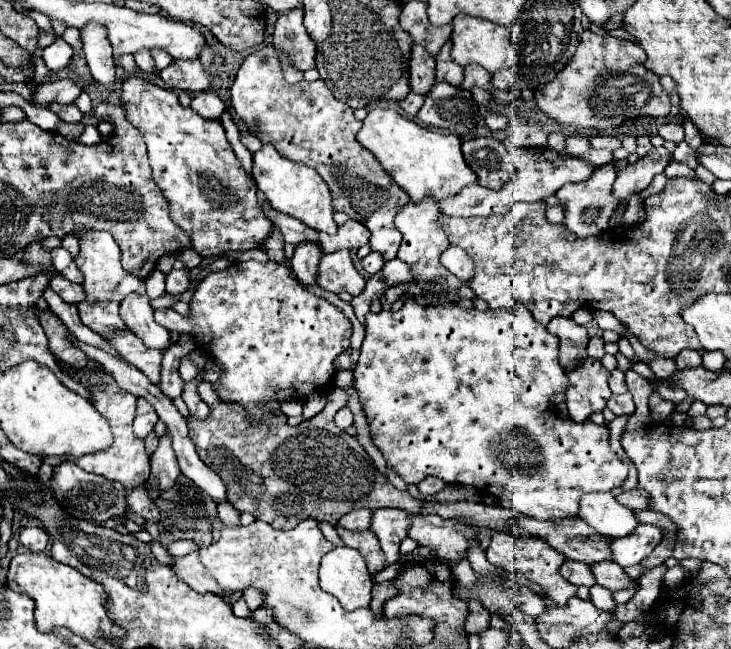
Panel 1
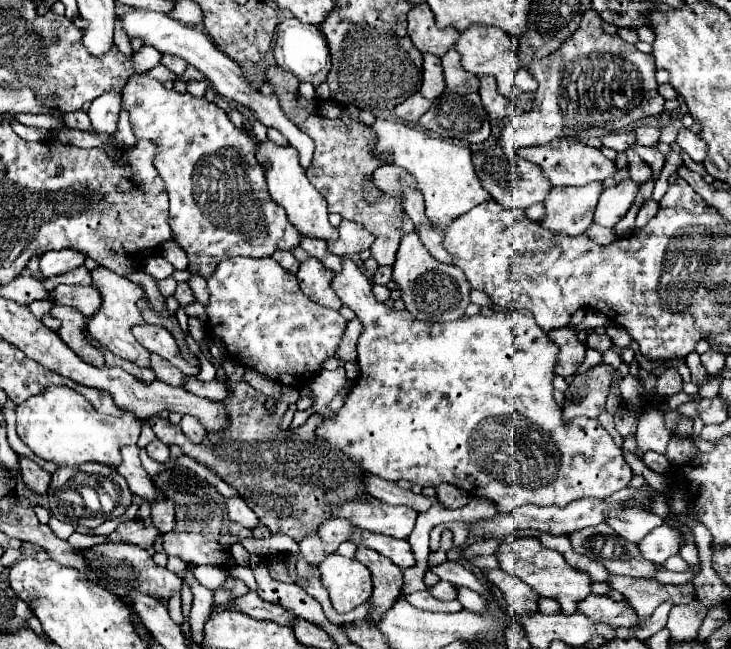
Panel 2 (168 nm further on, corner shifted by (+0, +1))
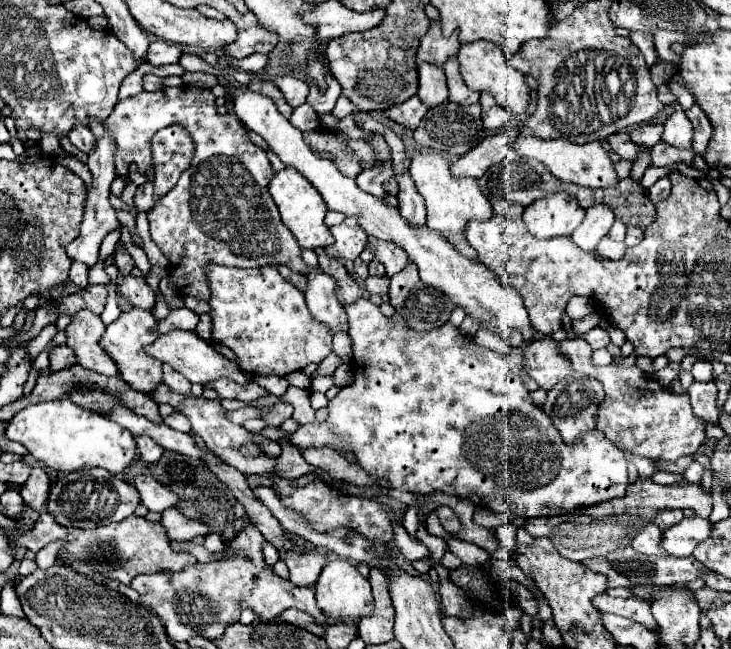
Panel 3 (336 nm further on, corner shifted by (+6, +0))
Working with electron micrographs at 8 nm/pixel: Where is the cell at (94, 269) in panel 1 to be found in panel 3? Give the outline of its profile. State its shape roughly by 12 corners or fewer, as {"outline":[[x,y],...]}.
{"outline":[[150,311],[122,313],[100,341],[134,391],[154,393],[162,363]]}

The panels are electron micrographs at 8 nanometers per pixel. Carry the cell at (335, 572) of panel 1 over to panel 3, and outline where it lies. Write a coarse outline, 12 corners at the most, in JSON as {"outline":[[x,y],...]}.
{"outline":[[332,559],[316,581],[328,617],[372,615],[368,579]]}

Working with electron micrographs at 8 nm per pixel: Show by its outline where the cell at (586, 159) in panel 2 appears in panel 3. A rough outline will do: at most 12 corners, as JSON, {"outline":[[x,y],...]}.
{"outline":[[522,129],[514,149],[556,179],[592,187],[618,183],[600,141],[576,145]]}

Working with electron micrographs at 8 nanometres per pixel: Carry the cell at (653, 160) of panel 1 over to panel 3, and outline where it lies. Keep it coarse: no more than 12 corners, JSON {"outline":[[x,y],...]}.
{"outline":[[606,205],[586,211],[570,237],[580,249],[596,251],[614,213]]}

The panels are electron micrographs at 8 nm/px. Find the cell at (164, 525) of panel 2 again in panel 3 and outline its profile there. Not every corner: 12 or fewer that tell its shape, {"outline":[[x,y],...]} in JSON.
{"outline":[[178,509],[162,513],[162,525],[174,541],[206,537],[202,521],[184,517]]}

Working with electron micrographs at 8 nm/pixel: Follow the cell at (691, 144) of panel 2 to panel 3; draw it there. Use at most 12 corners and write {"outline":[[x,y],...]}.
{"outline":[[684,111],[666,117],[662,141],[692,149],[692,125]]}

